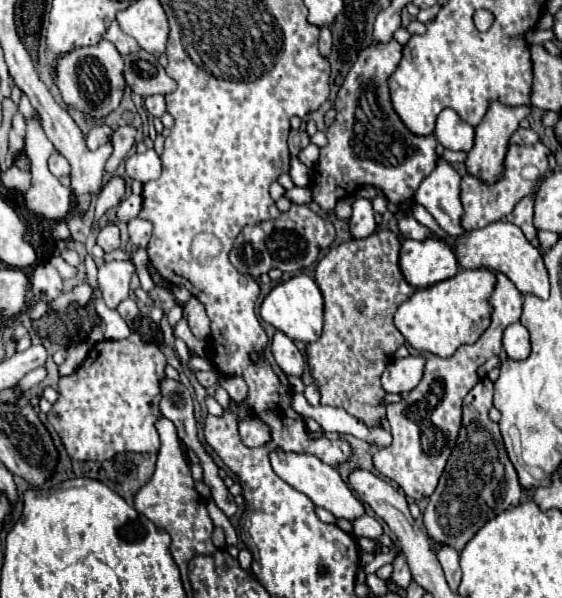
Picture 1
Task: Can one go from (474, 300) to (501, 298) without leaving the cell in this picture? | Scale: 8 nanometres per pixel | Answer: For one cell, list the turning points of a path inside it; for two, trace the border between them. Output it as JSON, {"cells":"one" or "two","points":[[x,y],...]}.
{"cells":"two","points":[[477,340],[490,326],[491,307],[488,303],[488,297],[492,294],[496,284],[496,276],[491,270]]}

